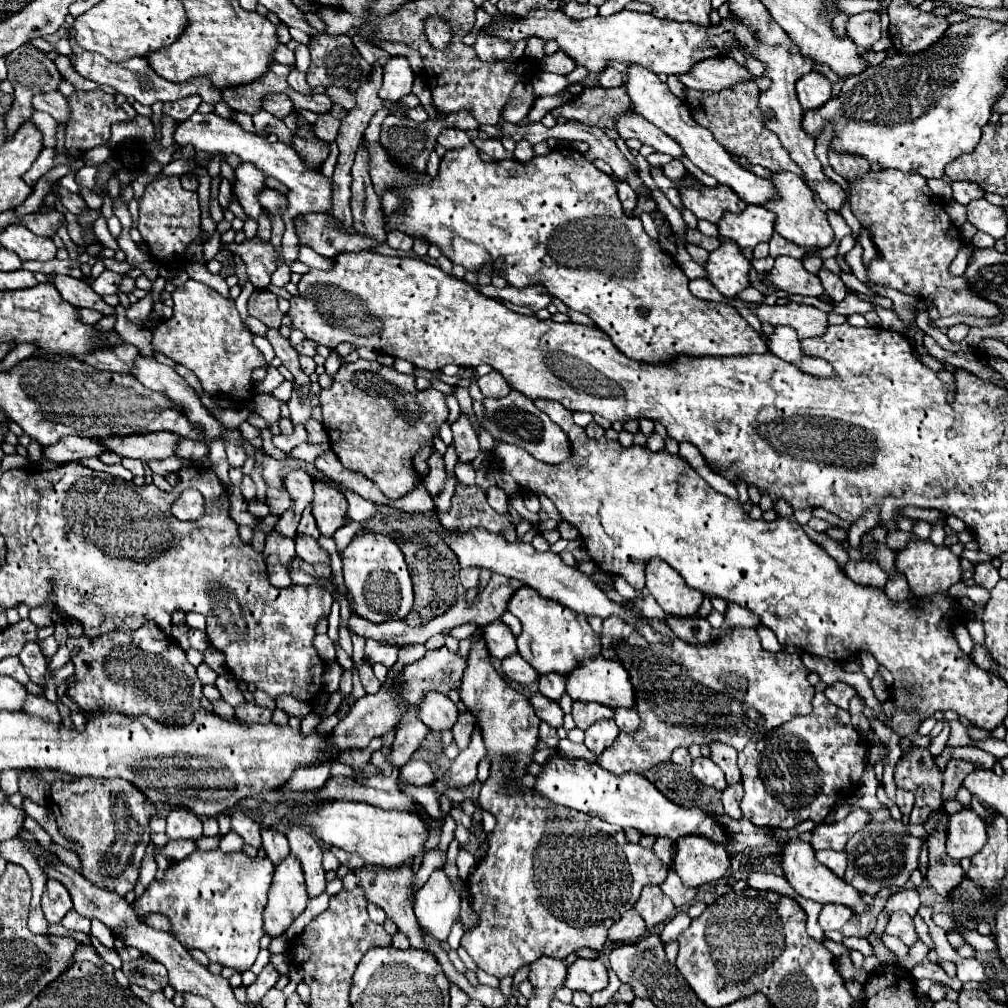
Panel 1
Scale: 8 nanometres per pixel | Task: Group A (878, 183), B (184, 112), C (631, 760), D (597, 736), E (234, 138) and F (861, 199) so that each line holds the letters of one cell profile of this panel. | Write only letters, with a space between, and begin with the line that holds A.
A F
B
C
D
E

